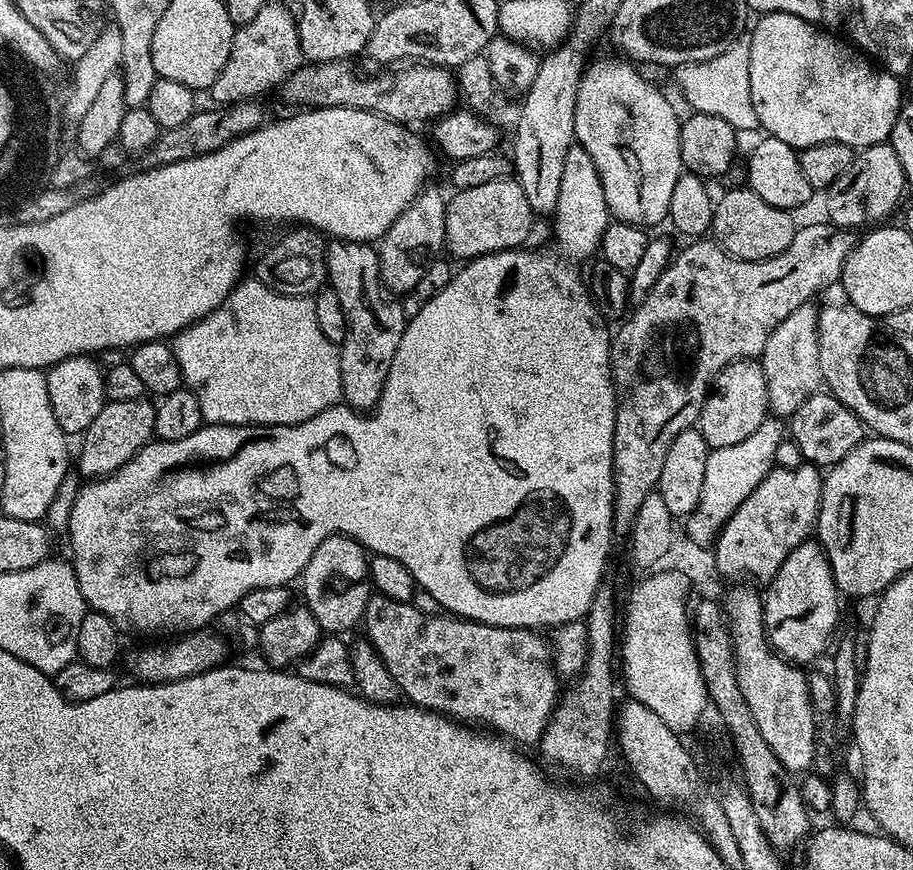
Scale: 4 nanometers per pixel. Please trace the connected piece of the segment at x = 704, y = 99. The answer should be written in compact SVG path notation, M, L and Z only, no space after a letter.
M739 40L722 54L702 63L681 65L675 72L678 86L693 111L714 114L734 126L738 132L760 128L758 114L750 97L750 52L749 43Z

